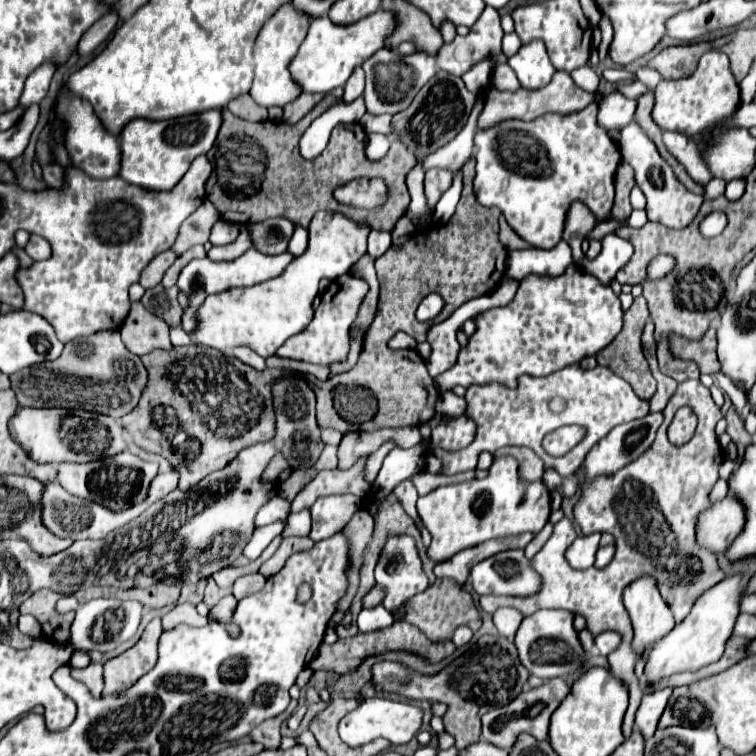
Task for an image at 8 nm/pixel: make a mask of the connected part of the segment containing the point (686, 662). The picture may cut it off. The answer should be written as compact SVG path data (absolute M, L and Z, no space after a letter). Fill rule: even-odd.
M734 575L720 581L712 589L708 589L708 593L704 593L696 601L692 613L682 623L678 623L664 639L656 643L656 647L650 651L650 657L644 669L648 685L654 685L662 681L664 677L670 677L676 673L698 671L704 665L710 665L722 657L726 641L730 639L736 617L738 617L738 603L742 599L742 589L746 581L748 579L742 575Z

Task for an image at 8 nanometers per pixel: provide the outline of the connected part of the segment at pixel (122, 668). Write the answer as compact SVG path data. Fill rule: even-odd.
M156 617L146 625L140 641L134 647L104 663L104 693L114 693L132 681L138 681L156 665L160 635L162 623L160 617Z

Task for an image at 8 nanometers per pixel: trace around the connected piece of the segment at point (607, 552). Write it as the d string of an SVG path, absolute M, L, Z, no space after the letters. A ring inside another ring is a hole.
M606 545L606 547L600 547L598 553L596 553L596 567L606 567L614 557L614 545Z

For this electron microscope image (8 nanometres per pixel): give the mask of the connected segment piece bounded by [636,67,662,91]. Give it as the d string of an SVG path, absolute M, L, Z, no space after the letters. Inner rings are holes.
M640 67L636 75L638 75L638 81L642 81L650 91L654 91L654 89L656 89L656 85L662 81L660 73L654 73L654 71L652 71L652 69L648 69L648 67Z

